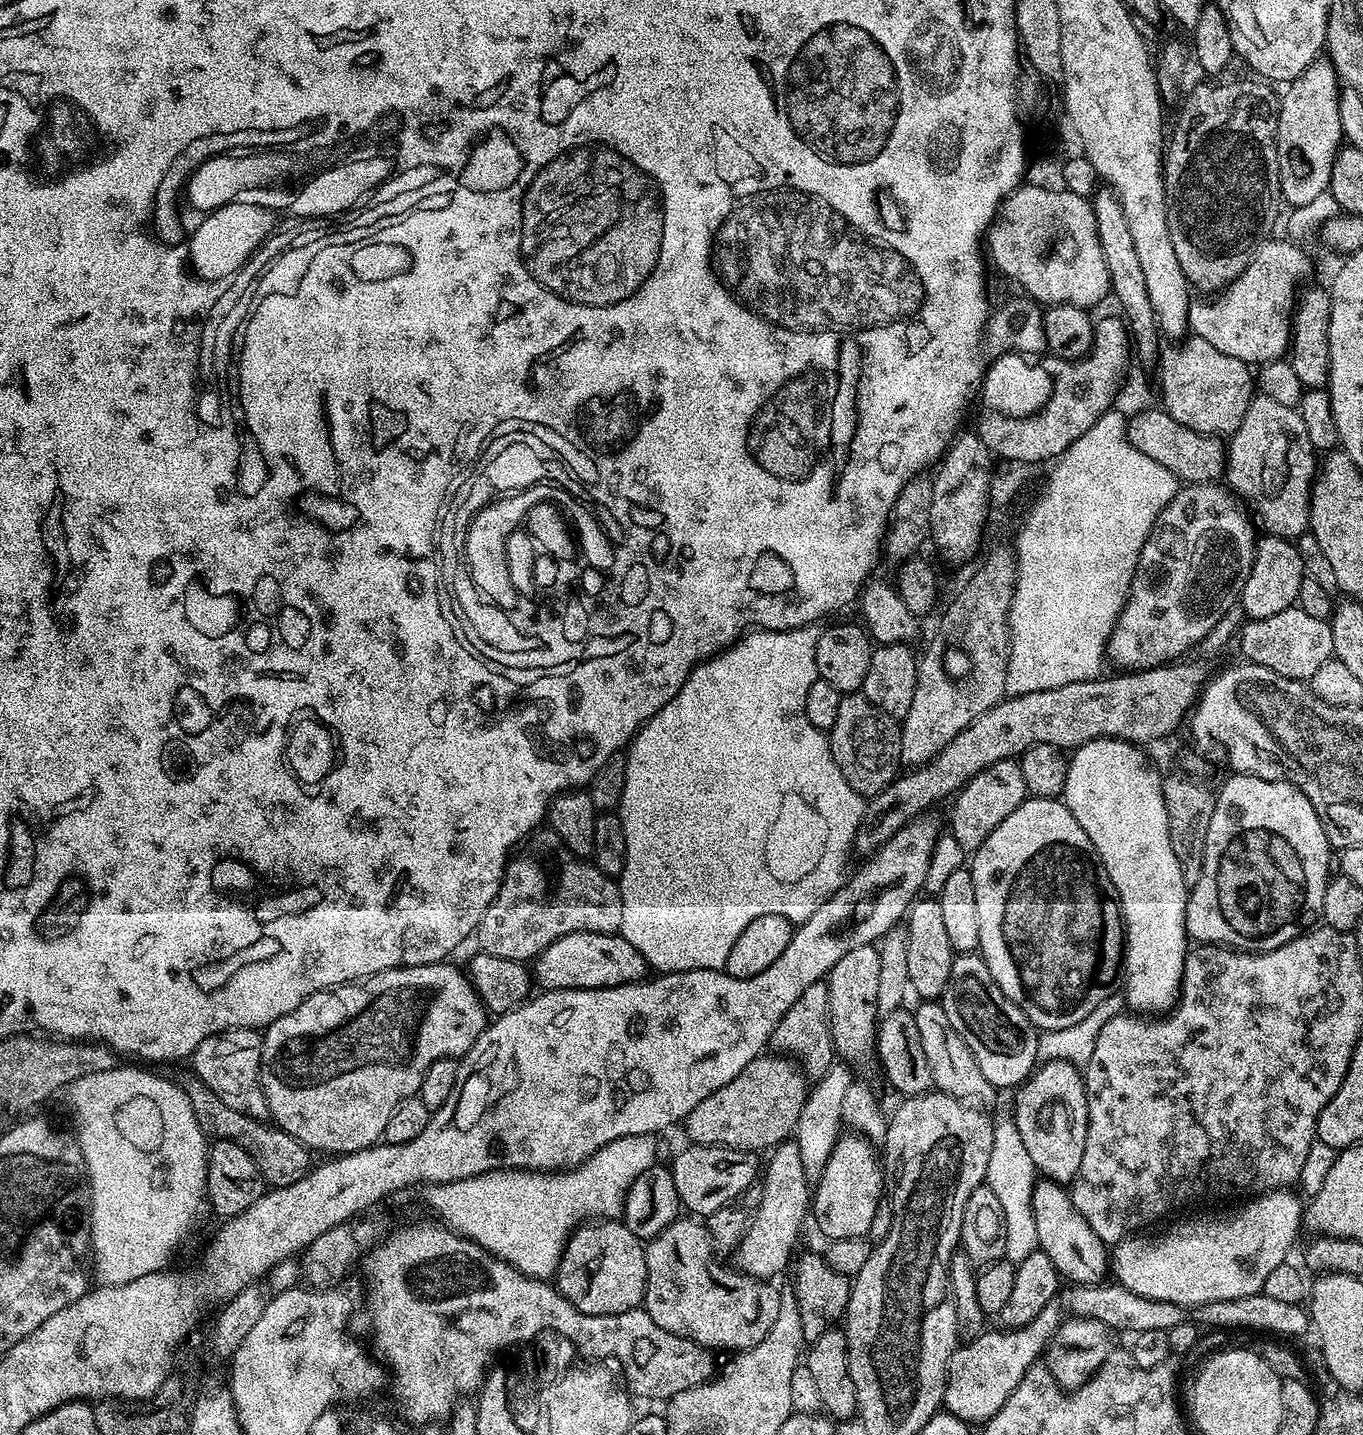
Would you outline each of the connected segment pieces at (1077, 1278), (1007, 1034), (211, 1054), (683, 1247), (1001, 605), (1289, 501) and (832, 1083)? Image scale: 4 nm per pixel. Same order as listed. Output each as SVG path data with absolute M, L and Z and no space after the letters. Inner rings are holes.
M1037 1179L1032 1195L1034 1227L1038 1229L1039 1251L1047 1254L1054 1262L1057 1272L1065 1281L1077 1284L1098 1284L1110 1272L1109 1249L1090 1230L1086 1218L1078 1214L1071 1195L1053 1180Z
M961 952L953 955L950 978L942 1003L946 1010L946 1018L950 1018L950 1026L954 1026L962 1042L970 1046L970 1054L974 1054L974 1062L978 1062L978 1067L982 1069L986 1082L990 1082L993 1088L1012 1090L1032 1075L1038 1064L1036 1059L1038 1029L1030 1022L1030 1018L1026 1018L1026 1014L1022 1014L1018 1006L1014 1006L1014 1002L1010 1002L1010 998L1006 998L1006 994L1002 994L1002 990L998 990L998 982L994 982L983 956L976 952Z
M226 1028L206 1038L190 1057L191 1071L199 1076L226 1106L242 1110L255 1120L269 1119L266 1094L260 1085L260 1051L264 1045L263 1035L255 1028Z
M677 1218L670 1227L647 1241L644 1250L646 1290L642 1307L654 1322L658 1322L658 1326L662 1326L662 1330L670 1330L670 1334L678 1334L703 1348L725 1348L728 1354L742 1353L761 1342L770 1326L774 1325L779 1308L777 1285L759 1276L748 1276L731 1263L720 1264L721 1257L712 1247L712 1235L707 1227L699 1219L684 1219Z
M992 548L988 552L988 557L984 560L984 565L969 578L964 584L964 589L953 598L948 604L948 609L940 616L940 625L936 628L936 633L932 636L932 641L928 644L924 656L919 657L916 665L916 685L914 686L914 702L910 706L910 710L905 714L902 727L900 729L900 762L901 765L907 766L909 769L919 768L928 760L933 760L939 756L940 751L953 740L958 734L962 734L962 730L966 730L966 726L970 726L974 722L974 718L978 718L986 710L993 708L1000 700L1005 699L1006 693L1004 686L1006 684L1006 674L1008 673L1008 611L1010 610L1010 602L1014 594L1014 586L1016 585L1016 557L1013 549L1008 548Z
M1253 395L1246 418L1242 418L1238 430L1232 433L1226 444L1226 484L1250 509L1251 519L1261 529L1264 527L1263 531L1269 536L1297 538L1303 532L1305 535L1309 531L1308 503L1317 471L1318 453L1302 426L1299 411L1274 402L1274 398Z
M833 1062L826 1070L826 1074L822 1074L822 1078L807 1089L805 1102L796 1122L794 1139L801 1155L803 1169L812 1182L819 1179L842 1134L844 1095L850 1090L854 1079L854 1073L847 1067L851 1068L847 1063Z

